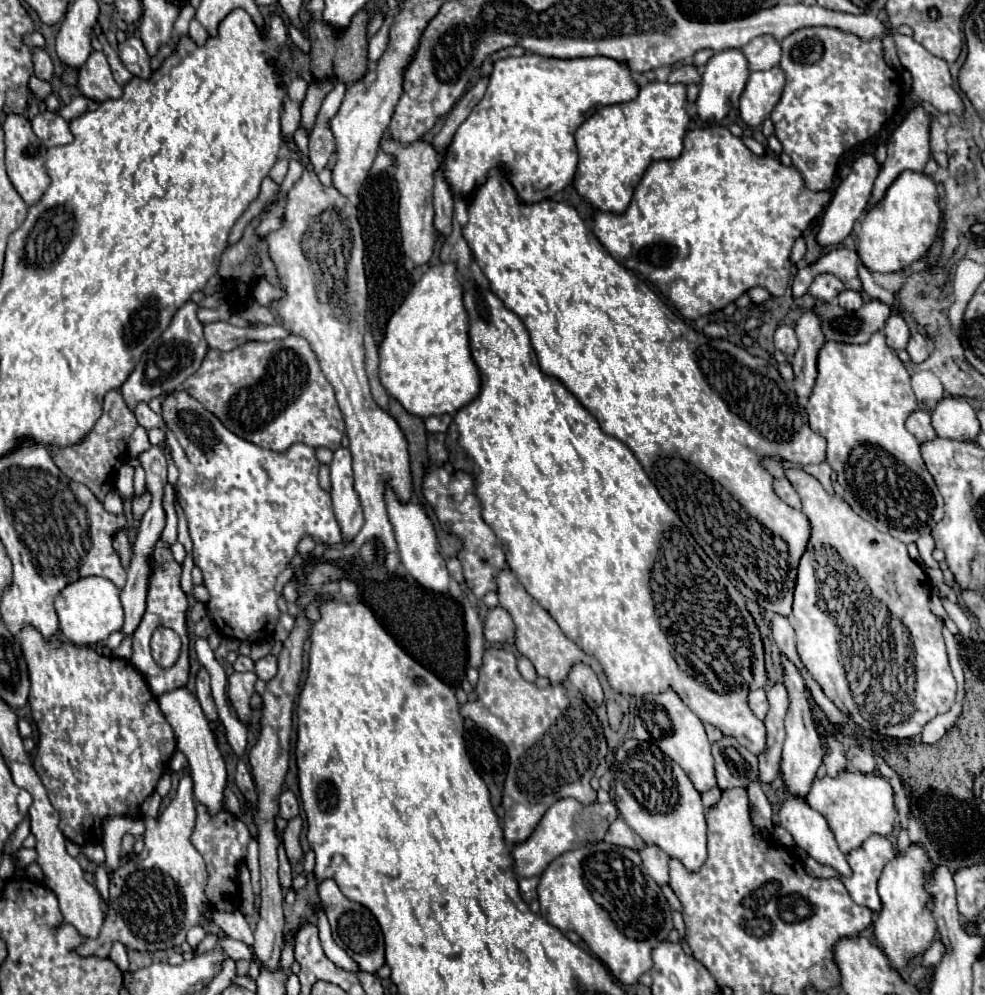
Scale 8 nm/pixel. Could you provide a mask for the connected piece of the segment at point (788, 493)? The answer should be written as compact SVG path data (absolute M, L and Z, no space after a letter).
M782 477L782 479L774 479L774 491L776 491L776 495L784 501L784 503L788 503L788 505L792 505L794 509L802 509L802 503L800 503L800 497L798 497L798 493L792 489L792 485L790 485L790 481L786 479L786 477Z

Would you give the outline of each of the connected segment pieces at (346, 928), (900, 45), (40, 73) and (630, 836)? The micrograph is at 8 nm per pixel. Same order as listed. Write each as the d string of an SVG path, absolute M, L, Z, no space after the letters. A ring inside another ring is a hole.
M324 879L322 883L318 883L318 895L322 899L324 913L330 921L336 945L340 945L356 961L360 971L376 973L384 965L384 937L374 915L364 905L346 899L332 879Z
M892 29L892 35L894 35L894 41L896 41L896 49L898 49L898 57L902 61L902 67L906 71L910 71L910 75L912 75L912 95L916 97L916 101L930 103L940 113L954 113L956 117L962 117L964 103L962 103L962 97L958 95L958 91L954 89L954 81L952 81L948 63L944 59L938 59L932 53L928 53L912 37L904 37L896 29Z
M32 47L32 61L34 61L34 75L38 79L50 81L52 77L52 59L42 47Z
M620 817L608 827L608 833L606 833L604 841L612 843L612 845L636 849L636 837L634 837L634 831L632 831L632 829L626 825L626 821L620 819Z

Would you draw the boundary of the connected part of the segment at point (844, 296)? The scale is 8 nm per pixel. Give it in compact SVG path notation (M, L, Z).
M846 289L844 293L838 295L838 303L840 303L840 307L844 307L846 311L856 311L856 309L862 307L864 301L862 301L862 293L852 291L852 289Z

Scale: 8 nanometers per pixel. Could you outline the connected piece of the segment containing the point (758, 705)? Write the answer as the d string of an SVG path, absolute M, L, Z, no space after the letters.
M752 689L752 693L748 693L748 707L752 709L752 713L760 719L766 717L768 711L768 701L766 701L766 691L764 689Z

